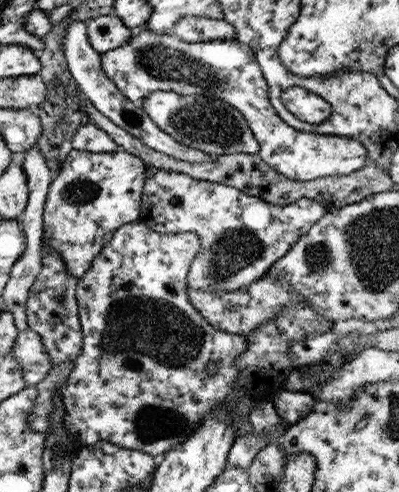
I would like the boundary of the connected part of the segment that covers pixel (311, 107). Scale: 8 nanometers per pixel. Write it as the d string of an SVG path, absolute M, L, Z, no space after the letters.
M293 86L284 91L283 101L297 119L305 123L329 125L332 117L332 107L319 94L307 89Z

